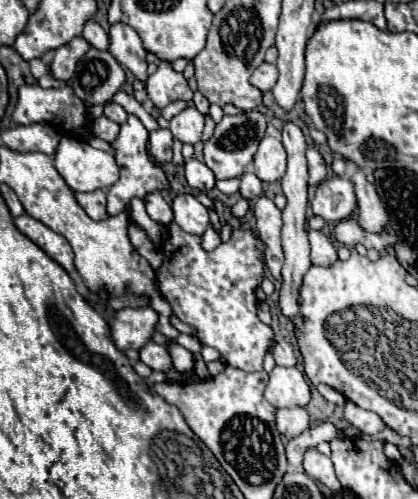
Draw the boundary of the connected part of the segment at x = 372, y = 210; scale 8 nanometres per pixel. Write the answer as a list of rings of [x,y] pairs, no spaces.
[[[358,170],[352,176],[356,184],[356,196],[358,196],[358,226],[372,234],[384,234],[388,226],[388,216],[380,204],[380,198],[376,194],[376,188],[364,178],[364,174]]]

